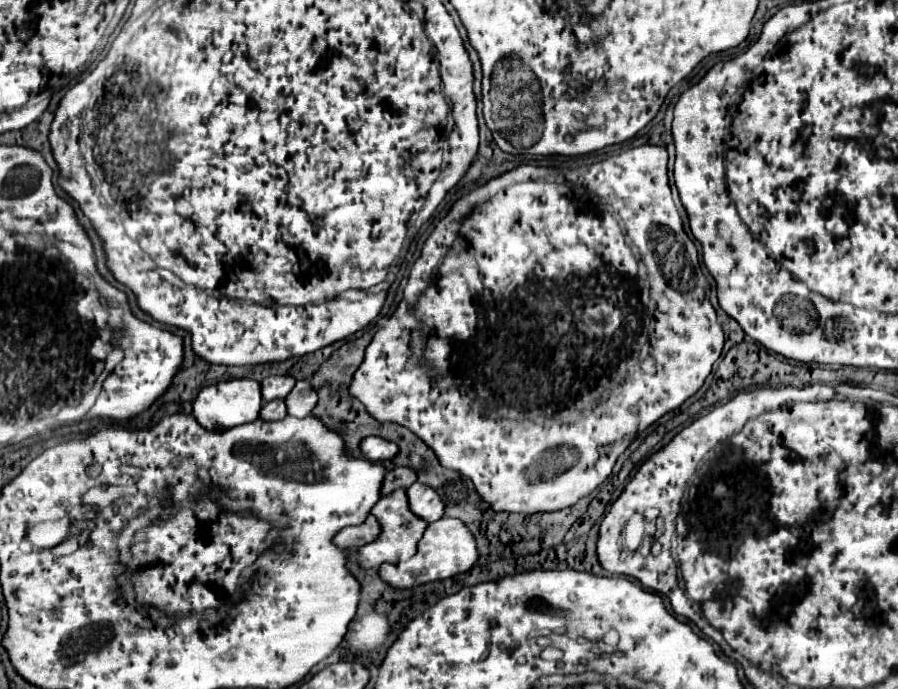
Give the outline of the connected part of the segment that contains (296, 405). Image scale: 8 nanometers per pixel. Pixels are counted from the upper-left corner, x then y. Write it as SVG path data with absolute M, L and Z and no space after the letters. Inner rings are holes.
M297 381L293 391L285 397L285 403L287 403L289 415L303 419L317 405L317 393L315 393L315 389L311 389L309 381Z

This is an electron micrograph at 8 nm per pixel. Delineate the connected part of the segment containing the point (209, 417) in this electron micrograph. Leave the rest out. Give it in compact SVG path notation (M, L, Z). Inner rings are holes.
M233 379L233 381L221 381L209 387L203 387L199 391L197 399L193 401L193 417L203 425L205 429L229 429L233 425L249 423L259 417L261 411L261 383L253 379Z

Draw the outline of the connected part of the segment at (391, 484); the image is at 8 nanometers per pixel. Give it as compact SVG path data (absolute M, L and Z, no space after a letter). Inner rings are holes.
M395 467L391 471L387 471L385 481L383 481L383 495L395 491L395 489L407 489L417 481L415 471L411 471L411 467Z

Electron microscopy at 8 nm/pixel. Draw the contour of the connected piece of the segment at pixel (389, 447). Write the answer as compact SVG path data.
M371 437L361 443L361 451L371 461L385 461L385 459L393 459L399 453L399 445L385 441L383 437Z

